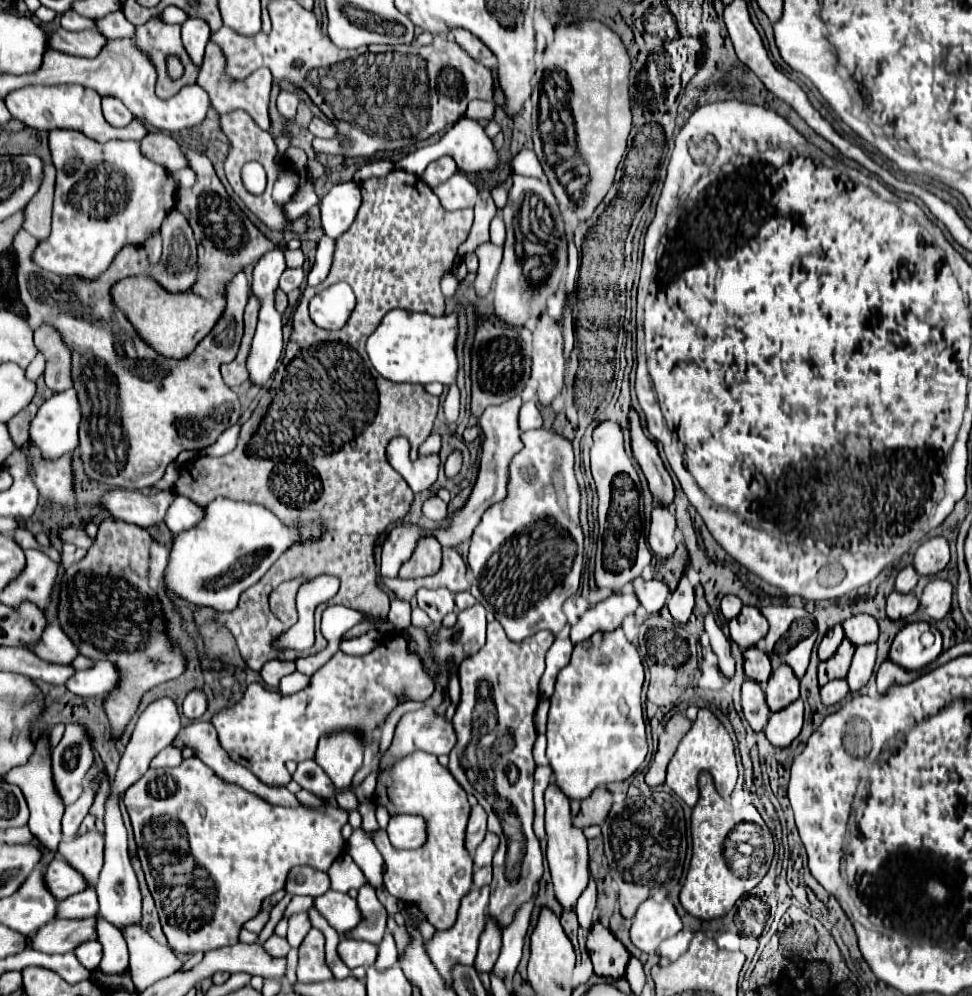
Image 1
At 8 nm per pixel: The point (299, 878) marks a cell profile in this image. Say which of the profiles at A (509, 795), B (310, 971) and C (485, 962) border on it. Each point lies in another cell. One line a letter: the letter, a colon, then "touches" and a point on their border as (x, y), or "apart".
A: apart
B: apart
C: apart

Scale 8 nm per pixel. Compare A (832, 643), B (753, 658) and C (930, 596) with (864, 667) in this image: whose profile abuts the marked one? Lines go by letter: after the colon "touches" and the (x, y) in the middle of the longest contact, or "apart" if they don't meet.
A: apart
B: apart
C: apart

